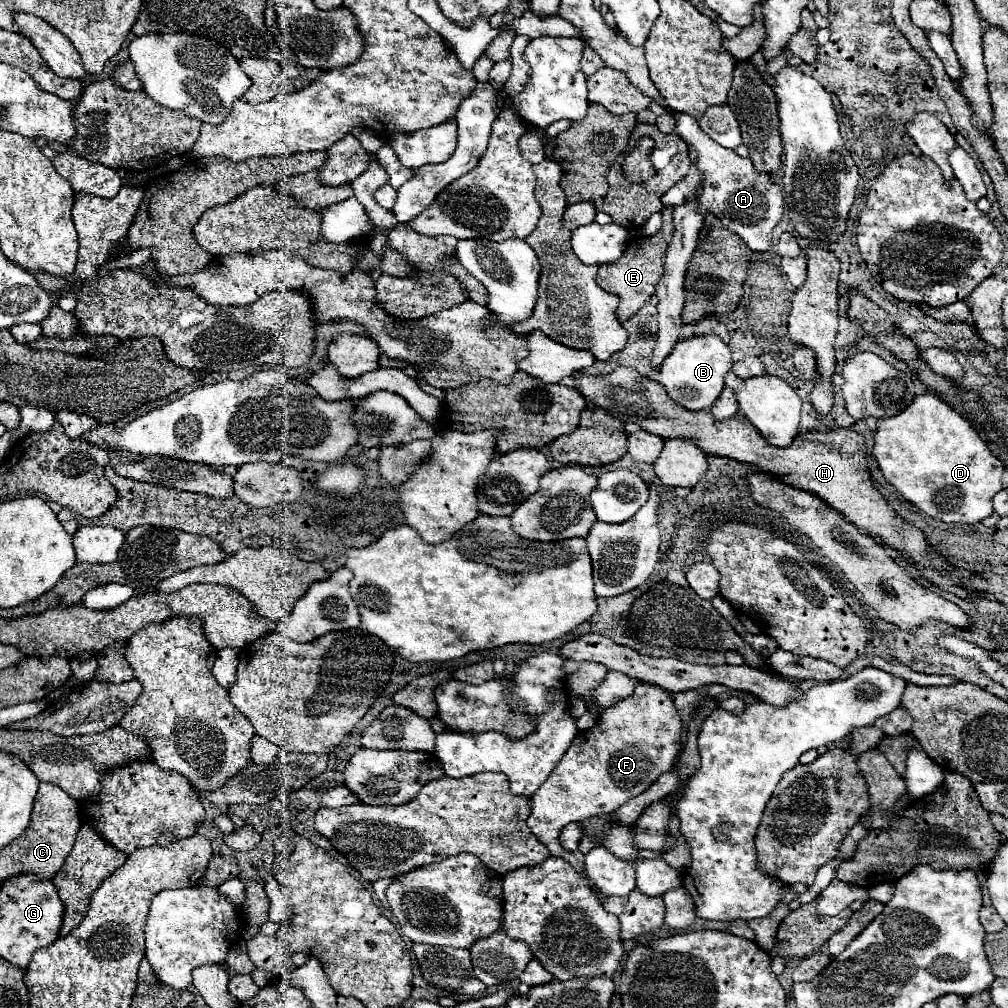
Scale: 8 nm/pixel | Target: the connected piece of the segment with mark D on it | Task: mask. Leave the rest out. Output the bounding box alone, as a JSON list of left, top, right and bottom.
[872,395,1004,523]

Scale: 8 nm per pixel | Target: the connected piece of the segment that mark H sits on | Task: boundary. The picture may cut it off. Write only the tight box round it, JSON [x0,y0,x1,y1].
[576,367,986,597]

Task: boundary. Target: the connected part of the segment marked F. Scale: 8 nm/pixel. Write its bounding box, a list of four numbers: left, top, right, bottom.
[526,683,682,903]

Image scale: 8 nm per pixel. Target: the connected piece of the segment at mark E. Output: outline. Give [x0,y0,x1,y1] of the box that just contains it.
[596,207,672,321]

